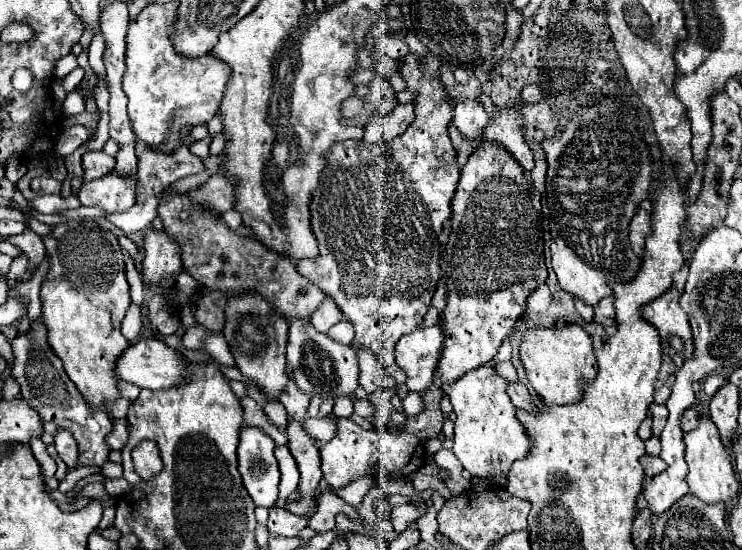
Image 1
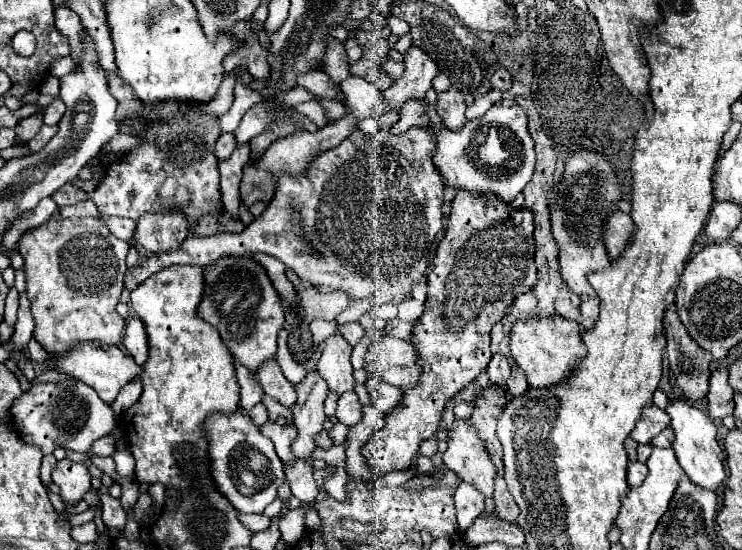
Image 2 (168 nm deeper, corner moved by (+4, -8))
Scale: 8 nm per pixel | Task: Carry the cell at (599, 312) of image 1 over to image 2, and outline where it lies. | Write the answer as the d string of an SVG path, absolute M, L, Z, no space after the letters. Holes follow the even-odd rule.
M580 296L580 324L584 328L592 328L598 318L598 304L600 300L596 296Z

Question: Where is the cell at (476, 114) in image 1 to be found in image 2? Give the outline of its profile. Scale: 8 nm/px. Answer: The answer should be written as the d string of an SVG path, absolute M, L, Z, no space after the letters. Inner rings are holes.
M450 88L442 94L438 94L438 102L436 102L436 112L442 120L442 124L450 130L460 130L466 122L466 116L464 116L464 110L466 110L466 104L464 104L464 96L456 90L456 88Z

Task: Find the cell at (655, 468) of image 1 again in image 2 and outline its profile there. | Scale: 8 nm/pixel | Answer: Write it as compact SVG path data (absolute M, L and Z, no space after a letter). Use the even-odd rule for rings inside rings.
M630 462L628 464L628 486L638 486L646 478L646 464L642 462Z

